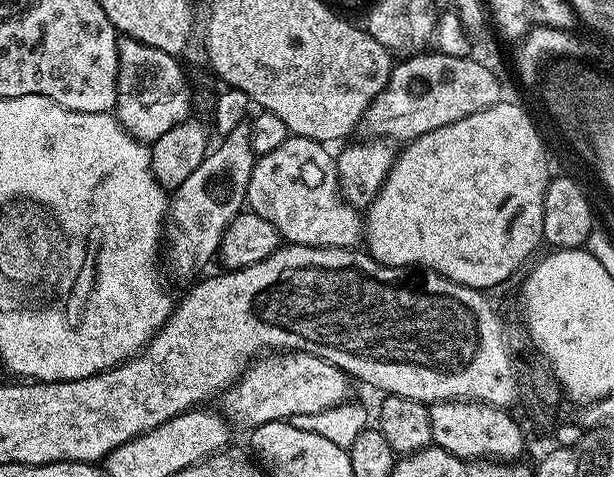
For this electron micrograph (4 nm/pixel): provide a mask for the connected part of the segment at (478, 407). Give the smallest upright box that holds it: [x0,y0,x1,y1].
[430,402,523,460]

